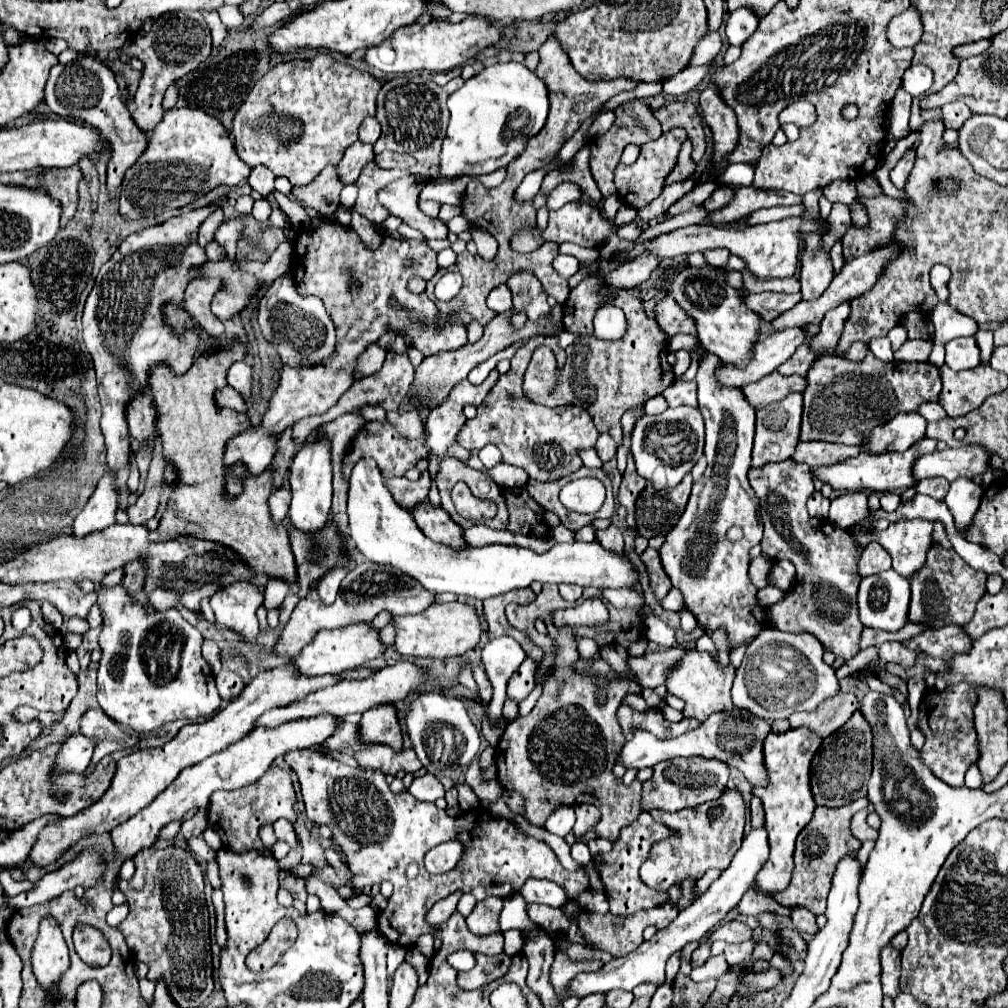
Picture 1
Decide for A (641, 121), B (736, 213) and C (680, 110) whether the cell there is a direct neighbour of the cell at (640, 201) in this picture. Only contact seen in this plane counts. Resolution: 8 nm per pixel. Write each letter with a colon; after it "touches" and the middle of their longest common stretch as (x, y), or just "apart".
A: touches (613, 178)
B: apart
C: touches (681, 127)

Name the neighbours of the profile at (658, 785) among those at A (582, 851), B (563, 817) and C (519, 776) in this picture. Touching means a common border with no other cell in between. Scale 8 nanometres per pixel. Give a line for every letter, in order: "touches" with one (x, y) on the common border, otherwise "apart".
A: apart
B: apart
C: touches (640, 797)

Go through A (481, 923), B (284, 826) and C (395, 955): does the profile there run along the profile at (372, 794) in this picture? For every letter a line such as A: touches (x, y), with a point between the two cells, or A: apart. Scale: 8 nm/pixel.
A: touches (491, 895)
B: apart
C: touches (399, 945)

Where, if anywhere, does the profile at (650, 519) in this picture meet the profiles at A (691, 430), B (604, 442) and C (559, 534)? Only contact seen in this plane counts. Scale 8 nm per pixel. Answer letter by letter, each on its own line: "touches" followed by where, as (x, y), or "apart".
A: touches (670, 487)
B: apart
C: apart

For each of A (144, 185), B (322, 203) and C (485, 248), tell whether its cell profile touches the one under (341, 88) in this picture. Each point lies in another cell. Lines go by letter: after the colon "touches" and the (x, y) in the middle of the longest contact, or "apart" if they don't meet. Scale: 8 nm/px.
A: touches (237, 152)
B: touches (316, 175)
C: apart

